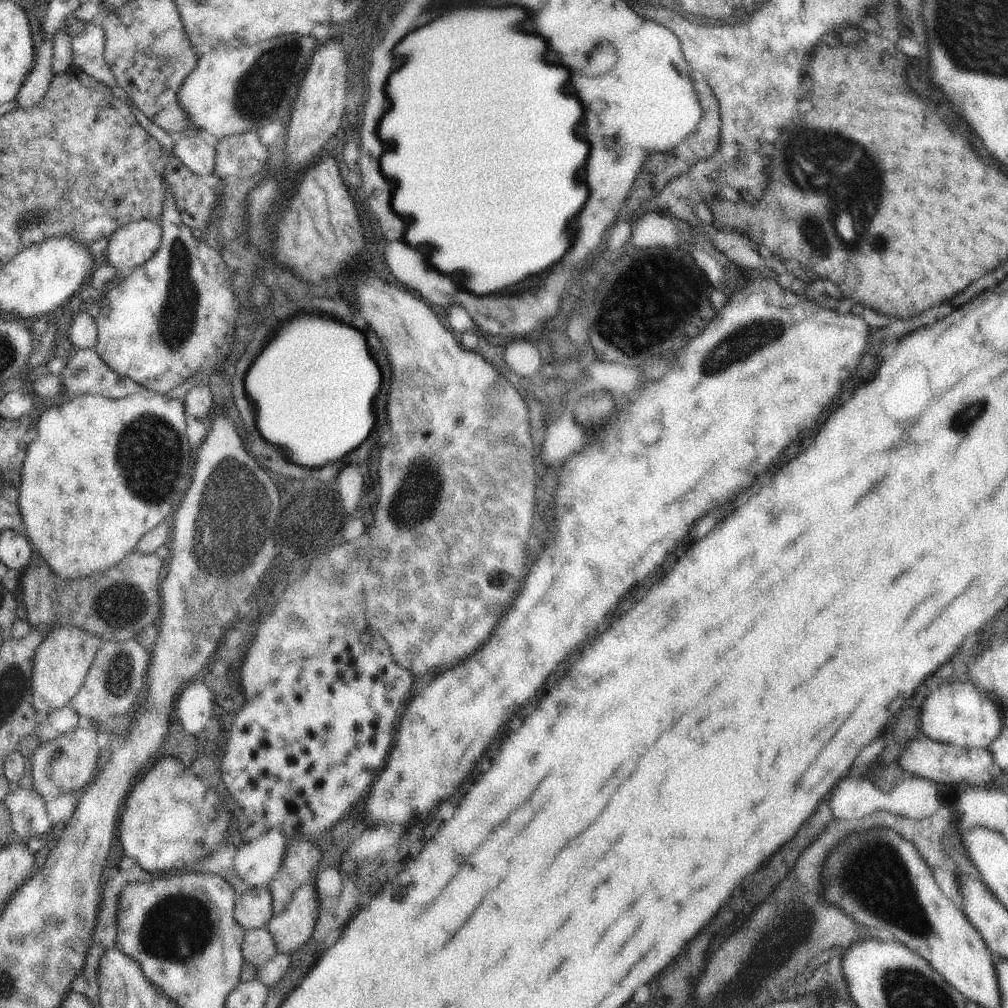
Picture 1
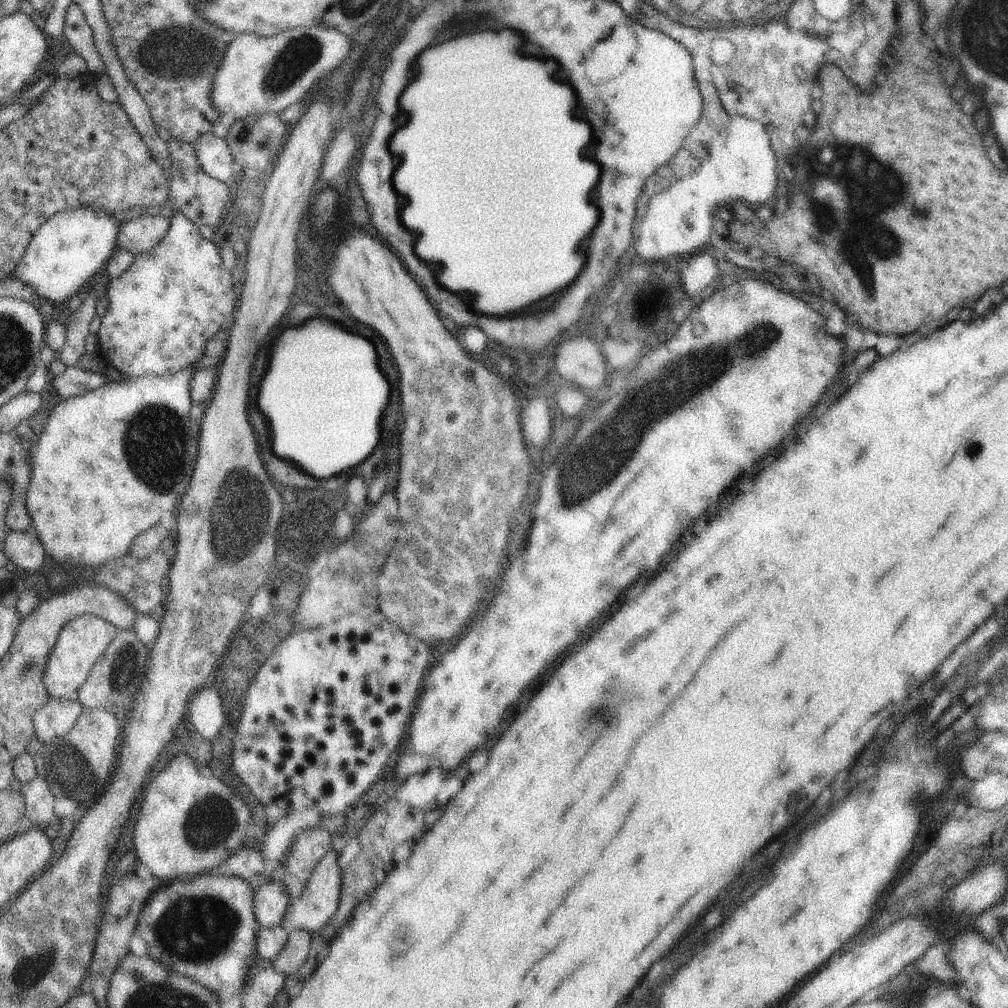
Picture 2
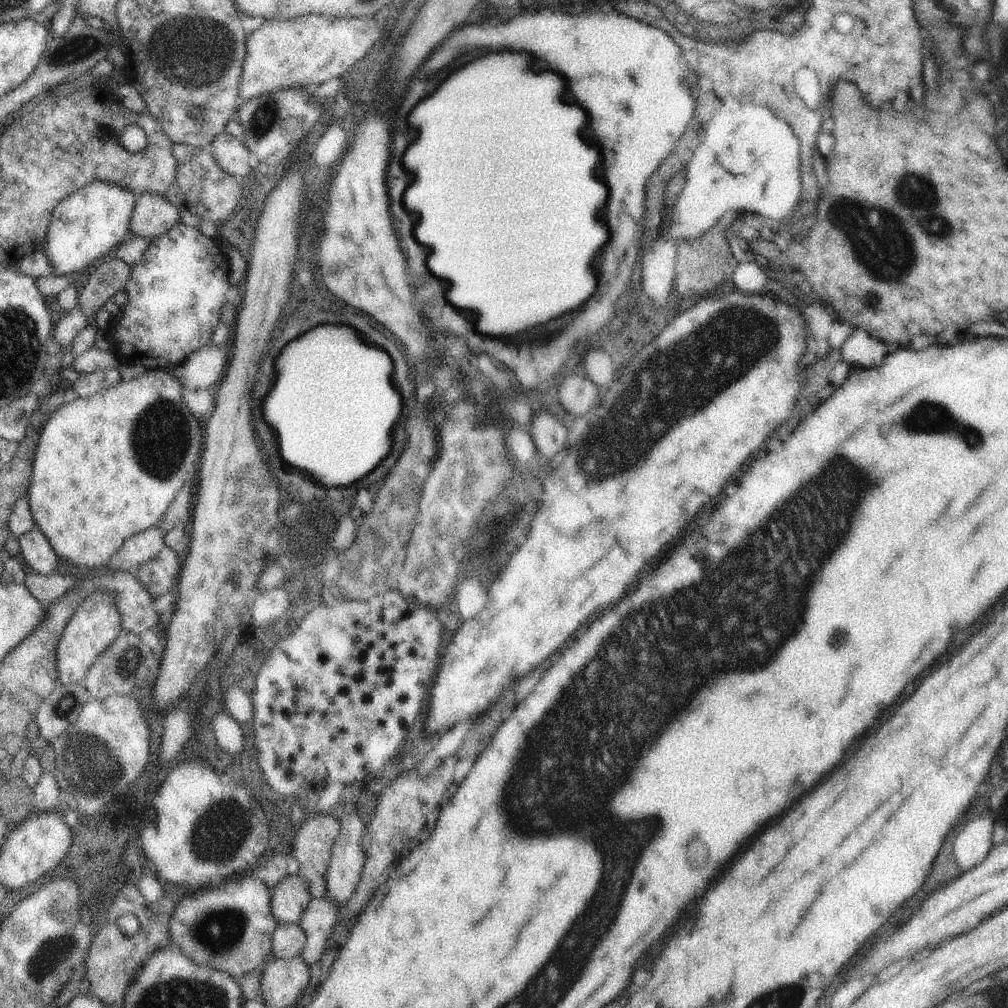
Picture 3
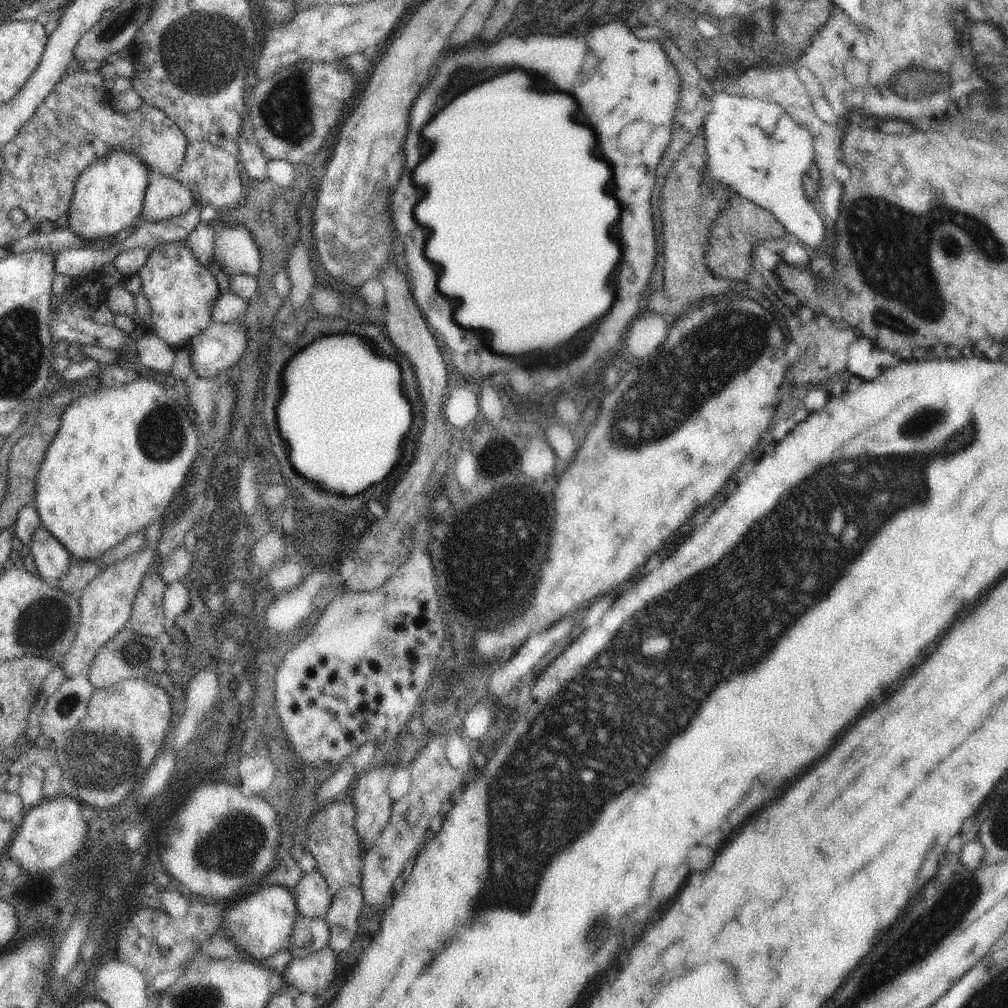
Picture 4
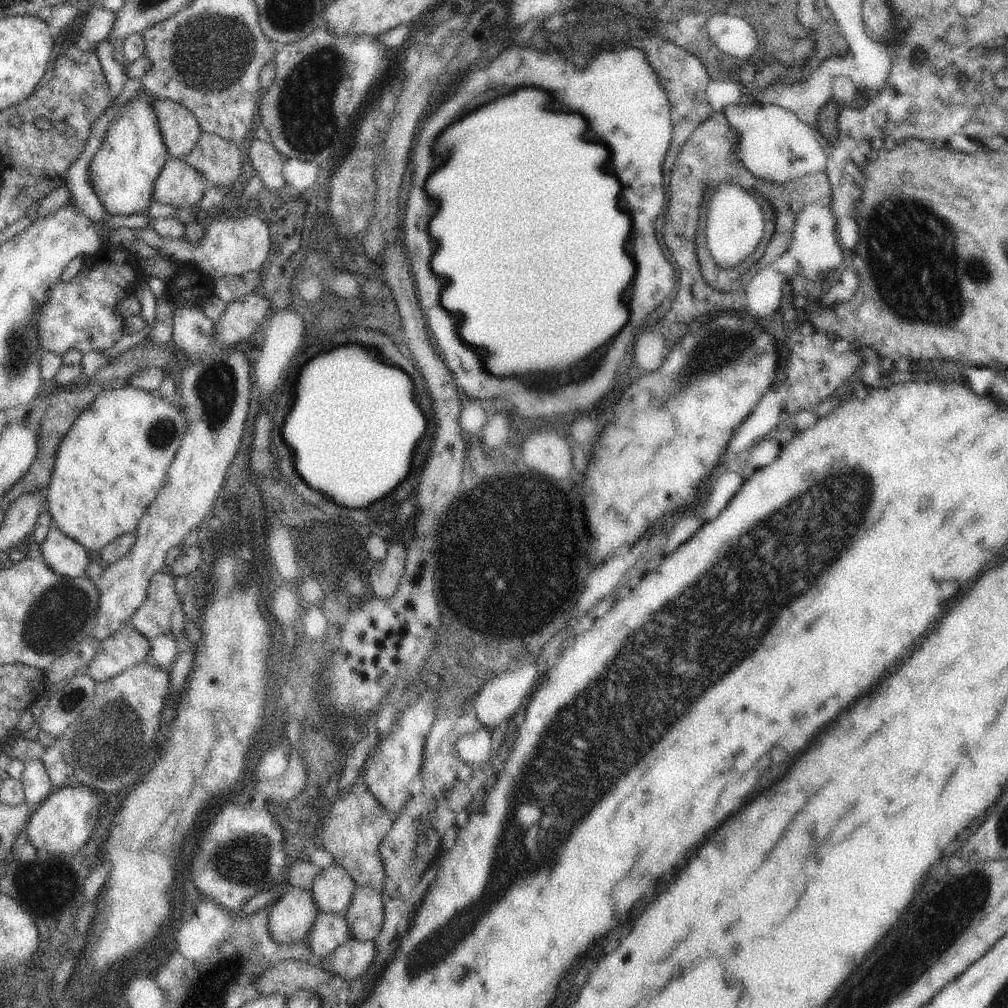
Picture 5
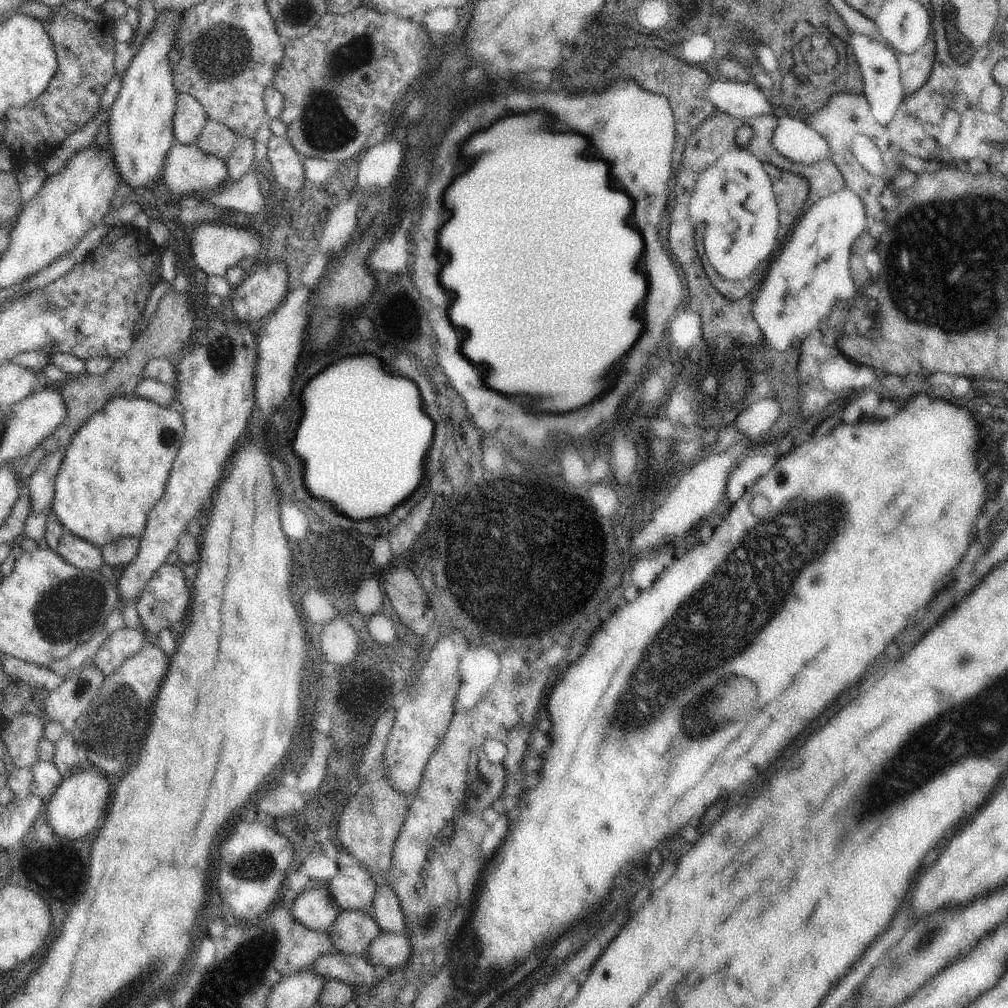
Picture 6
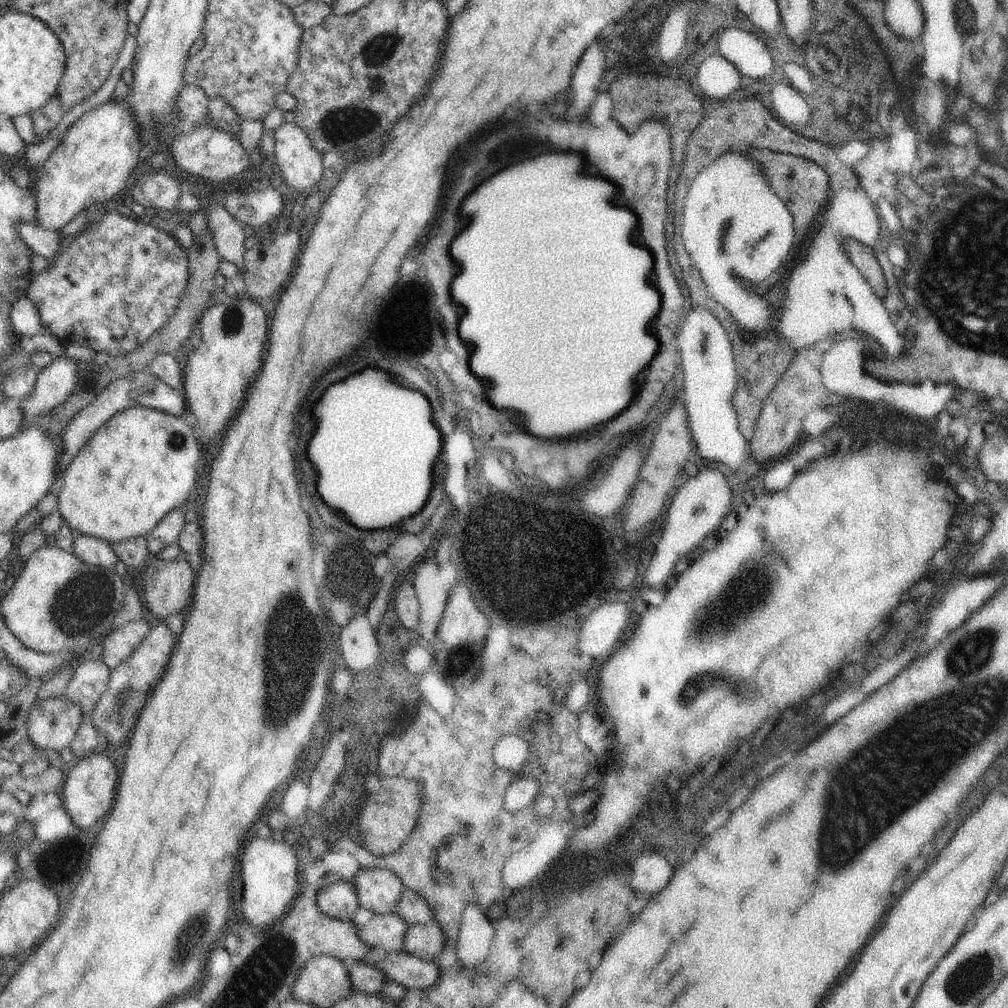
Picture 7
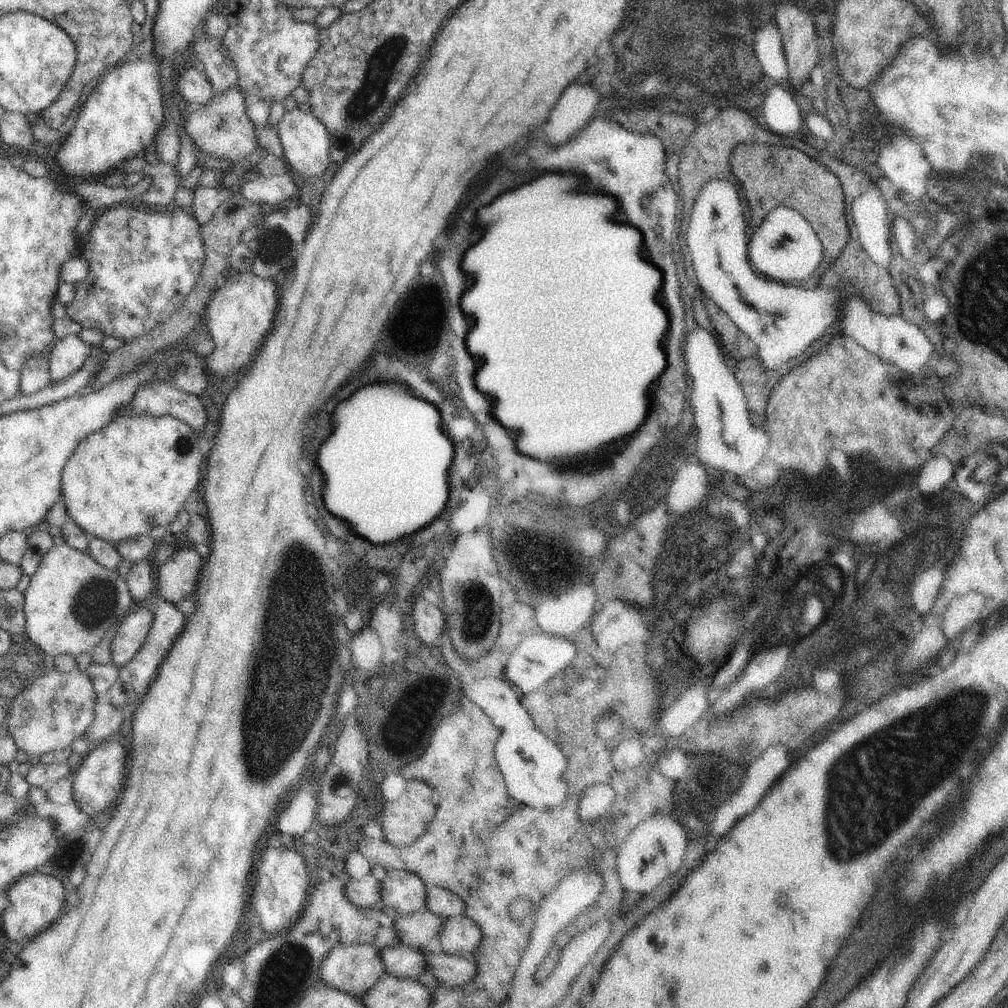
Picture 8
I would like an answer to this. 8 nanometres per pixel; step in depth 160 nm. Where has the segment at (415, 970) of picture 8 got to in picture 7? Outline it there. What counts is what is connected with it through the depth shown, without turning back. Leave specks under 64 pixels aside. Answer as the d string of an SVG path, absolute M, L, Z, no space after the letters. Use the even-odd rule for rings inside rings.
M346 959L343 960L348 977L351 982L352 993L364 993L373 995L381 990L384 982L388 980L382 971L376 969L373 964Z

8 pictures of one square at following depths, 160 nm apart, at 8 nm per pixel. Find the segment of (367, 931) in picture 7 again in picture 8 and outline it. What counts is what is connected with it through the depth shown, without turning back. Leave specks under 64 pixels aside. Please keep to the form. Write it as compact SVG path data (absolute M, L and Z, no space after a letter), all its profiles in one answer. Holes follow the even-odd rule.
M422 908L403 917L396 916L393 929L400 943L406 947L421 950L428 946L428 942L434 938L435 934L439 934L445 920L444 917Z

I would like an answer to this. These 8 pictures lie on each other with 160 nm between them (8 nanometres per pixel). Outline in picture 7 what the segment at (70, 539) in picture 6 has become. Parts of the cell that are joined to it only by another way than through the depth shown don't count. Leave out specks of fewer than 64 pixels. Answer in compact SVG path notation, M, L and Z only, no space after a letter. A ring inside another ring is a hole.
M82 534L74 536L72 553L86 564L102 568L114 567L118 562L118 557L108 542Z

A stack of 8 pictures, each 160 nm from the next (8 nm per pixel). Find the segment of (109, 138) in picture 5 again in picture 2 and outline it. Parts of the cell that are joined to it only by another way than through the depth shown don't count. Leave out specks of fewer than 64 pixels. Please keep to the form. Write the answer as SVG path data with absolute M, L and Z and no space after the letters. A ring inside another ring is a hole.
M78 206L60 211L36 231L13 274L36 292L39 303L50 300L56 308L61 308L73 295L86 290L93 276L106 266L116 249L119 228L119 222L102 208Z

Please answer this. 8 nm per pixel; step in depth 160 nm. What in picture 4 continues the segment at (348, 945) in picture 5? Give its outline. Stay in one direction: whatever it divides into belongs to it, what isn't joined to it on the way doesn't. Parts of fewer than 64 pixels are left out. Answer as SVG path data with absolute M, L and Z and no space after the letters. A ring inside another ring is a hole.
M326 947L305 958L293 958L282 973L284 989L294 995L311 993L320 996L328 990L338 970L338 954Z

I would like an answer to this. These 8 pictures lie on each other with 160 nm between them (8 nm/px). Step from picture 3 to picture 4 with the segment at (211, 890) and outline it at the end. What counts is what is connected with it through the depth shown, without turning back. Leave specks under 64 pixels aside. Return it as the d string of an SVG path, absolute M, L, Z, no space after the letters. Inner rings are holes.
M264 883L255 893L227 904L228 912L222 918L222 932L232 938L242 952L250 954L249 959L244 960L263 963L266 958L289 947L290 936L300 914L296 908L294 894L288 888Z

